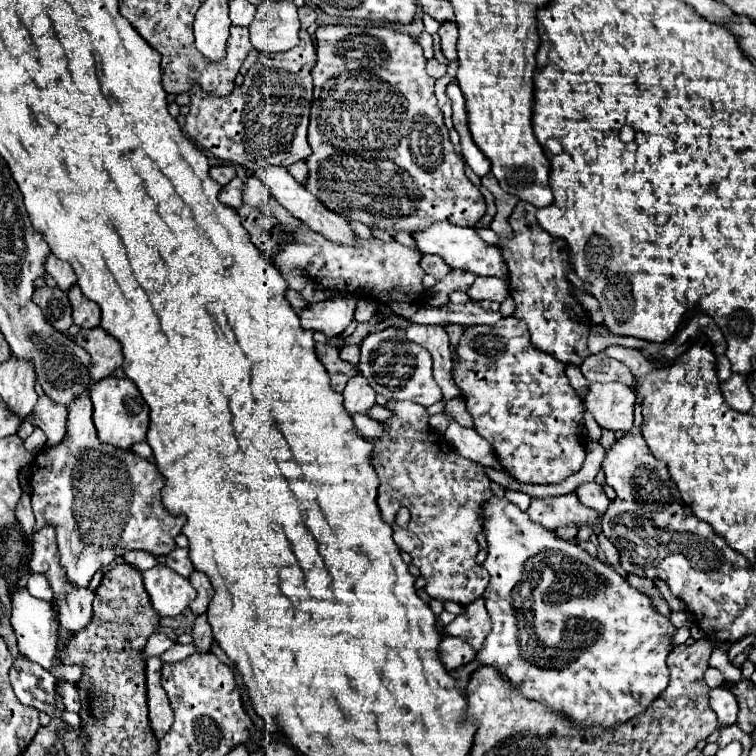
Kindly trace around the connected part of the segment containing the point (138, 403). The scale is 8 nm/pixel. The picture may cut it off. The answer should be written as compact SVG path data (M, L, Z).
M108 376L94 382L90 388L90 400L94 404L94 426L102 444L112 444L122 450L130 450L134 444L144 442L150 424L150 408L144 402L140 390L128 378Z

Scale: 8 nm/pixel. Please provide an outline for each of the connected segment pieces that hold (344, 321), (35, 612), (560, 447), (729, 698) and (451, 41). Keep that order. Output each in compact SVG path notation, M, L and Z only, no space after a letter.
M352 294L338 296L334 300L308 304L298 312L300 326L306 330L318 330L326 336L336 336L352 322L356 310L356 298Z
M12 588L12 628L18 638L20 654L30 658L32 662L42 664L46 670L52 666L52 658L56 654L56 620L54 620L54 604L38 600L28 594L26 588Z
M512 316L498 320L494 326L466 328L458 346L458 358L454 382L474 418L474 428L492 444L496 458L512 478L526 484L558 484L582 468L586 458L586 446L582 444L584 402L570 386L564 364L532 346L524 322Z
M712 688L710 690L710 706L718 714L718 722L724 726L730 726L736 722L738 716L738 702L732 692L722 690L722 688Z
M444 22L438 30L438 36L442 40L442 52L448 60L456 60L456 42L458 42L458 28L454 22Z

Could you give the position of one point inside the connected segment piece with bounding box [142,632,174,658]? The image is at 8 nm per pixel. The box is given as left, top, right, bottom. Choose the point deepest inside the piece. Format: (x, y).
(157, 643)

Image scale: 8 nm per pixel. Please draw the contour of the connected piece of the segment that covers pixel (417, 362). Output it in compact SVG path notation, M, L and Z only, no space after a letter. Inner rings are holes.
M386 328L368 334L360 344L360 374L378 394L388 400L410 400L420 406L432 406L442 400L442 392L432 378L432 358L422 346L408 342L404 330Z

